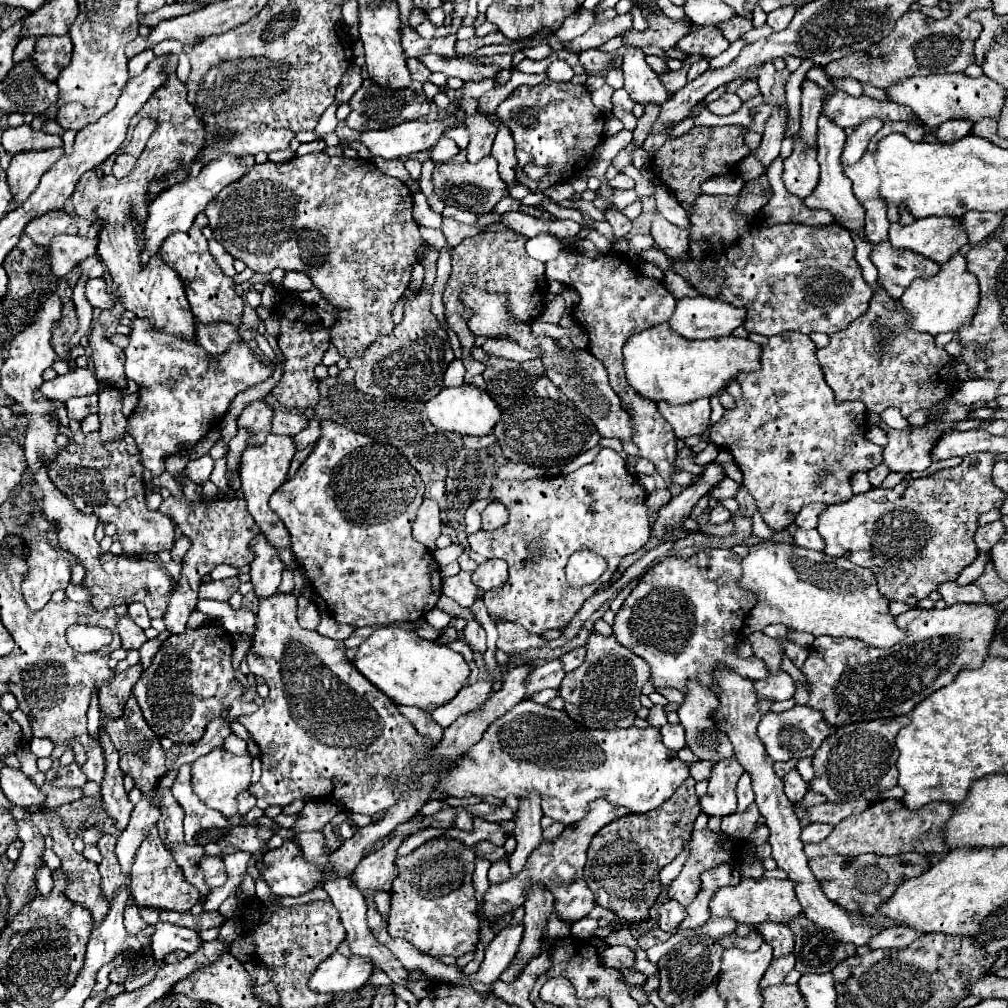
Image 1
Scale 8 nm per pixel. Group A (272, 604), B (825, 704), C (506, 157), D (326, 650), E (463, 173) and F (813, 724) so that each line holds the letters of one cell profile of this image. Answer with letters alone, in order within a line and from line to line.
A D
B
C
E
F

